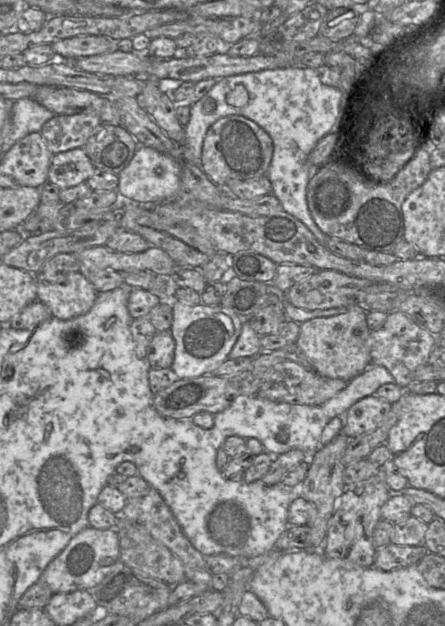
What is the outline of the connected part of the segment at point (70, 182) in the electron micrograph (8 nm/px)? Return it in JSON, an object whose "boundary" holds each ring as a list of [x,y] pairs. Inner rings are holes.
{"boundary":[[[75,148],[56,153],[51,159],[48,182],[59,189],[85,183],[95,171],[95,167],[83,148]]]}

